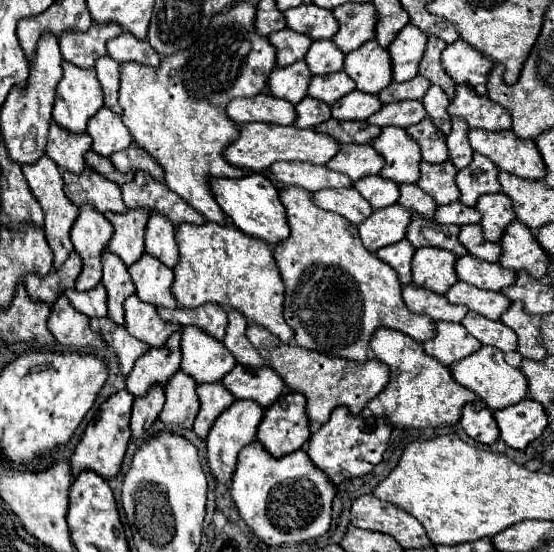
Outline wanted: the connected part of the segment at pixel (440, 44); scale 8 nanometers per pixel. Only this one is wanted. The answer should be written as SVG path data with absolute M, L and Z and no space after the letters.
M429 37L427 39L427 49L425 49L425 55L421 59L421 65L419 65L419 73L423 77L427 77L433 85L439 85L449 99L455 97L455 81L445 73L443 65L441 65L441 51L445 49L445 41L437 39L437 37Z

